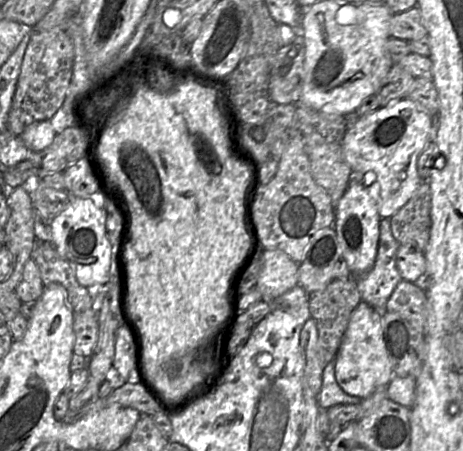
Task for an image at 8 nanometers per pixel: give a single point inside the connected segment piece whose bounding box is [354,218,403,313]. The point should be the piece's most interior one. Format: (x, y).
(376, 286)

